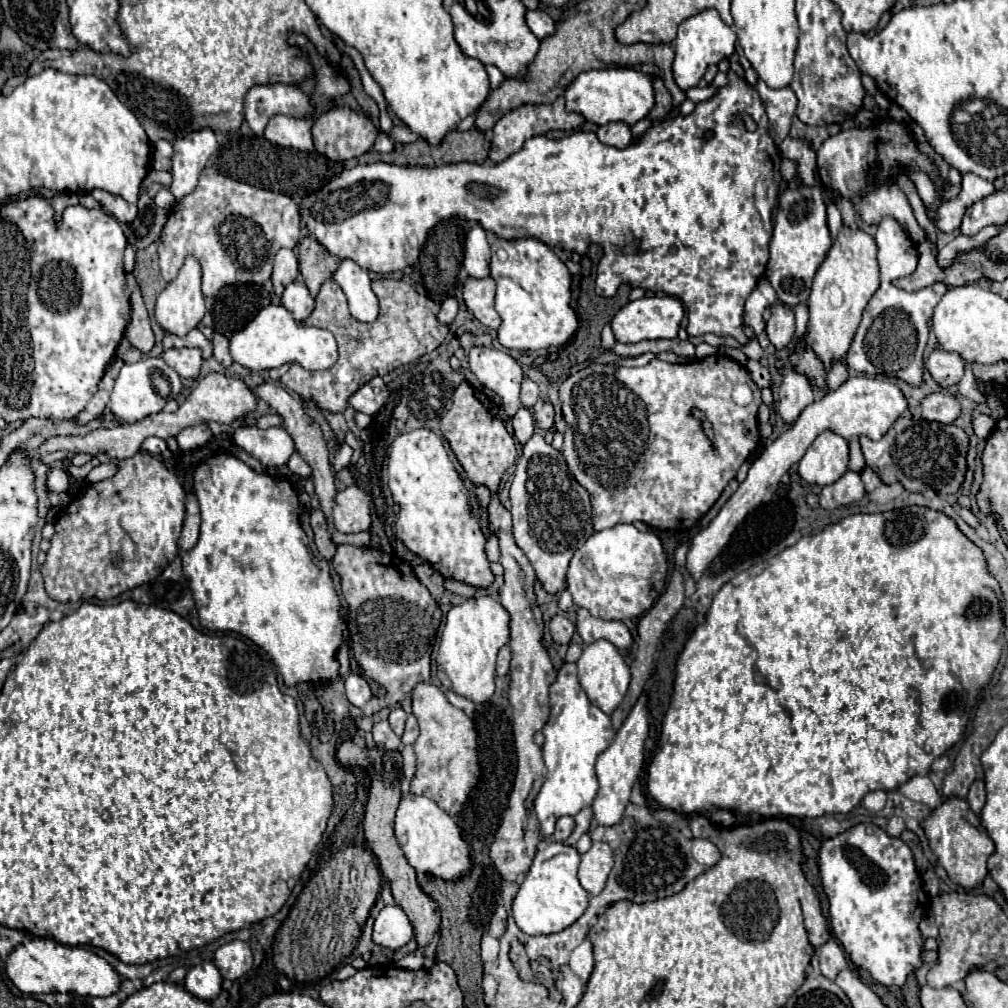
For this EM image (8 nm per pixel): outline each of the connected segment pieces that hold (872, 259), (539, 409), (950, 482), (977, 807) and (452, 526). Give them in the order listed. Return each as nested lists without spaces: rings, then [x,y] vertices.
[[[842,226],[840,234],[836,236],[832,248],[828,250],[824,262],[820,264],[814,276],[812,292],[808,298],[810,318],[806,344],[826,370],[830,370],[836,362],[840,362],[846,356],[856,328],[860,324],[860,316],[868,300],[880,286],[880,266],[876,254],[876,240],[868,232],[862,232],[860,228],[852,230],[848,226]]]
[[[550,402],[538,404],[538,406],[532,410],[532,414],[534,414],[536,426],[538,426],[540,430],[546,432],[546,430],[550,430],[550,428],[554,426],[554,408],[552,408]]]
[[[904,414],[894,422],[894,426],[880,438],[870,440],[860,438],[862,454],[866,466],[870,466],[884,484],[900,482],[908,492],[936,492],[940,496],[952,496],[962,490],[966,478],[966,454],[968,454],[968,434],[956,424],[928,422],[924,418],[914,418]]]
[[[976,780],[972,786],[970,786],[970,792],[968,792],[968,806],[970,810],[978,816],[984,808],[984,802],[986,802],[986,790],[984,790],[984,782],[982,780]]]
[[[418,428],[394,438],[388,452],[388,486],[394,502],[400,506],[396,518],[396,536],[414,554],[428,560],[434,568],[440,570],[444,578],[456,578],[476,588],[488,588],[494,582],[494,574],[490,572],[490,564],[484,554],[486,536],[478,526],[478,518],[472,514],[468,490],[464,488],[464,482],[460,480],[454,464],[450,462],[442,440],[432,430]]]

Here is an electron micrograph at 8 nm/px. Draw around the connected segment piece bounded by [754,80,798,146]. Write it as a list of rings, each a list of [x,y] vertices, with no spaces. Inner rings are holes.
[[[762,80],[756,82],[754,90],[760,94],[760,100],[764,102],[766,108],[766,116],[768,116],[768,132],[774,140],[776,146],[780,146],[780,142],[788,136],[790,130],[790,120],[796,112],[796,94],[790,88],[768,88]]]

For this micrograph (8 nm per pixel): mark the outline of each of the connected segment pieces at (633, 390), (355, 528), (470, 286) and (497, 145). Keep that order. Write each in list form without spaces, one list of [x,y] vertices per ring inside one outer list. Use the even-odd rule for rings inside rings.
[[[726,354],[706,356],[690,364],[668,364],[652,360],[642,368],[614,368],[608,364],[590,364],[568,376],[558,390],[562,414],[566,420],[564,460],[568,470],[590,492],[594,530],[606,530],[620,522],[640,520],[658,530],[692,530],[698,520],[714,506],[722,490],[736,478],[738,468],[756,452],[760,390],[752,382],[746,366]],[[736,384],[748,384],[754,400],[748,406],[736,406],[732,390]],[[692,408],[706,414],[714,430],[714,440],[704,434],[702,422],[692,416]]]
[[[358,486],[336,494],[332,522],[338,532],[362,532],[370,528],[370,496]]]
[[[466,278],[464,282],[464,304],[474,312],[474,316],[488,328],[498,330],[502,324],[500,314],[494,308],[494,292],[496,292],[496,282],[494,278]]]
[[[526,104],[514,112],[504,114],[492,130],[492,142],[488,158],[492,162],[504,162],[518,152],[522,144],[538,134],[546,134],[558,128],[554,116],[554,104]]]

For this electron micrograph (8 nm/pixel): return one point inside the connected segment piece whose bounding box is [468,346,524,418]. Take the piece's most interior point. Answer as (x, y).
(495, 369)

